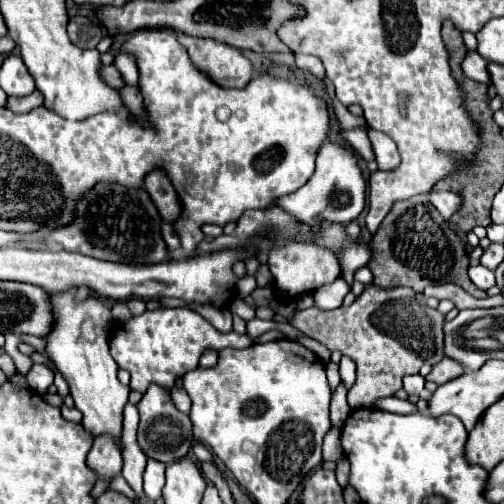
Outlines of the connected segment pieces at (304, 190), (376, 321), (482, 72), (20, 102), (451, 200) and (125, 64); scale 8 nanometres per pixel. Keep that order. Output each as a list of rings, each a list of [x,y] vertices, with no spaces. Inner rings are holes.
[[[324,142],[316,156],[314,176],[296,192],[278,198],[272,206],[278,206],[286,214],[292,214],[292,218],[296,218],[298,222],[308,222],[308,226],[316,226],[320,218],[328,218],[328,222],[340,222],[340,226],[346,226],[354,222],[362,212],[364,190],[366,190],[364,176],[356,164],[356,158],[348,150],[340,148],[338,144]]]
[[[370,284],[352,306],[330,312],[320,308],[298,310],[294,300],[284,298],[274,298],[270,308],[284,316],[294,328],[324,344],[330,352],[340,352],[356,362],[358,378],[354,388],[348,392],[348,404],[352,410],[370,408],[374,400],[392,396],[402,388],[402,378],[406,374],[418,374],[422,364],[434,366],[444,358],[444,314],[440,314],[436,308],[428,308],[426,298],[410,288],[382,290]]]
[[[466,50],[466,56],[462,60],[462,70],[468,78],[476,80],[476,82],[486,82],[490,84],[490,76],[488,76],[488,70],[486,70],[486,64],[484,58],[476,52],[476,50]]]
[[[34,90],[32,94],[28,94],[28,96],[24,96],[24,98],[10,96],[6,108],[10,108],[12,112],[18,112],[18,114],[24,114],[24,112],[30,112],[30,110],[42,106],[42,102],[44,102],[44,96],[42,96],[38,90]]]
[[[442,190],[442,192],[434,192],[430,194],[430,202],[440,210],[440,214],[450,220],[450,216],[462,208],[462,198],[460,194],[452,192],[452,190]]]
[[[128,54],[116,56],[114,66],[120,70],[122,80],[126,82],[126,86],[136,86],[136,80],[138,80],[138,68],[136,68],[132,56],[128,56]]]

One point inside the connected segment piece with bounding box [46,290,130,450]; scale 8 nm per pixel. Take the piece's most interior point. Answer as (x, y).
(77, 345)

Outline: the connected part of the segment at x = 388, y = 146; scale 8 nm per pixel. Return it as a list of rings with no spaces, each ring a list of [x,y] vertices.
[[[368,130],[368,138],[370,138],[372,150],[374,150],[378,168],[380,170],[390,170],[392,166],[396,168],[398,162],[400,162],[400,156],[398,156],[394,140],[390,136],[378,132],[378,130]]]

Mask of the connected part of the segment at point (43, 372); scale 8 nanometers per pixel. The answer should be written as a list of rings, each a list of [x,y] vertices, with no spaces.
[[[32,364],[26,378],[28,378],[28,384],[34,392],[44,394],[48,390],[48,386],[52,384],[52,380],[54,380],[54,372],[44,364]]]

